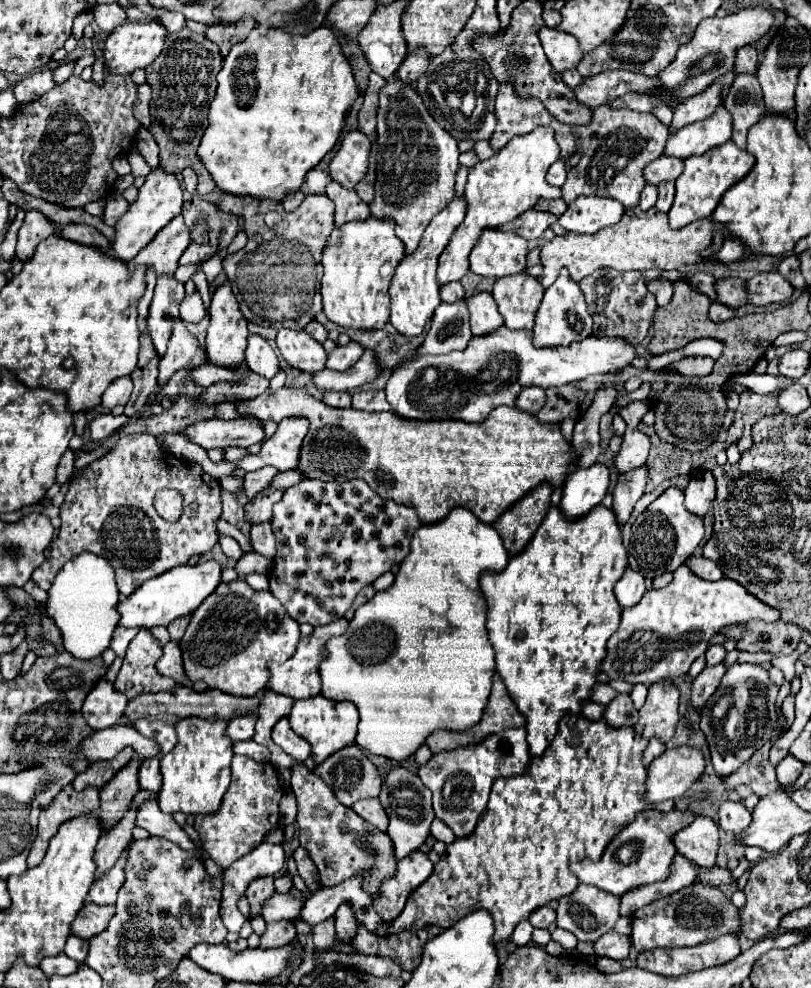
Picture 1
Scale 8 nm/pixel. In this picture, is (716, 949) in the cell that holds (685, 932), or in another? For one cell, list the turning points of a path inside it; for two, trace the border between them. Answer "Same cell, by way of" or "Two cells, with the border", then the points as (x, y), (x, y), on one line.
Two cells, with the border (639, 953), (651, 951), (655, 948), (688, 948), (691, 946), (696, 946), (702, 943), (710, 942), (714, 939), (718, 939), (719, 936), (737, 935)

